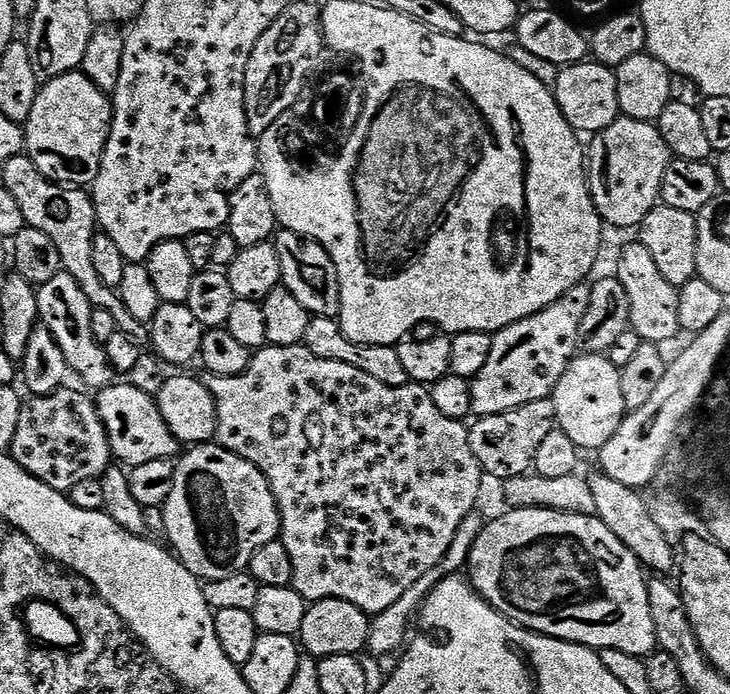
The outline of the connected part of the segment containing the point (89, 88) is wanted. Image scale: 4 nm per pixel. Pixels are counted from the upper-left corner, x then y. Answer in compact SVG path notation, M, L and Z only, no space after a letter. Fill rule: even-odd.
M67 72L41 87L23 129L26 154L44 177L57 184L85 187L96 180L101 168L101 156L112 129L112 102L83 72ZM81 148L93 154L89 170L80 154Z

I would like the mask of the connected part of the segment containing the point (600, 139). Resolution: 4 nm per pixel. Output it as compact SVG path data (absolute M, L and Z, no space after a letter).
M621 115L606 130L595 133L591 137L592 145L586 148L586 171L588 174L588 189L592 195L594 206L598 210L605 225L616 228L639 229L640 224L650 214L650 210L657 207L662 190L662 178L666 175L666 166L674 157L666 146L659 127L647 120L632 120L629 116Z

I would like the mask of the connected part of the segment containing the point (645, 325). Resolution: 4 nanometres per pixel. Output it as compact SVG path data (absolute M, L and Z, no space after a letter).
M633 240L626 245L618 258L614 274L625 287L630 303L629 327L634 334L636 332L637 339L643 343L663 344L662 342L668 342L679 336L681 333L678 320L680 291L662 277L654 258L650 255L650 250L646 249L644 244Z

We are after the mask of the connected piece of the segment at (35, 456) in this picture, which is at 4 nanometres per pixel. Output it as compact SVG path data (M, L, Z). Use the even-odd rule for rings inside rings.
M65 386L49 396L25 399L20 406L18 430L14 430L10 449L10 455L22 470L65 494L72 493L78 482L99 480L114 460L102 418L98 418L95 399L87 391L76 388Z

